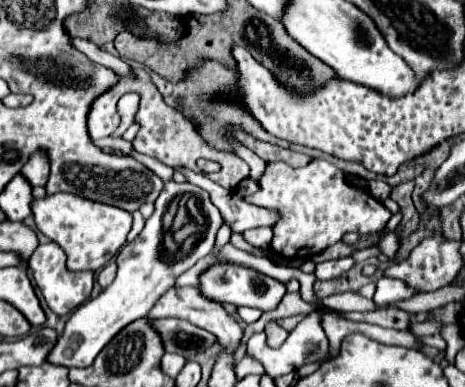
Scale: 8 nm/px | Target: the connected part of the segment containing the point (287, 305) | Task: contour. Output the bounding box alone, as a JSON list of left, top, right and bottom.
[241,292,315,344]

